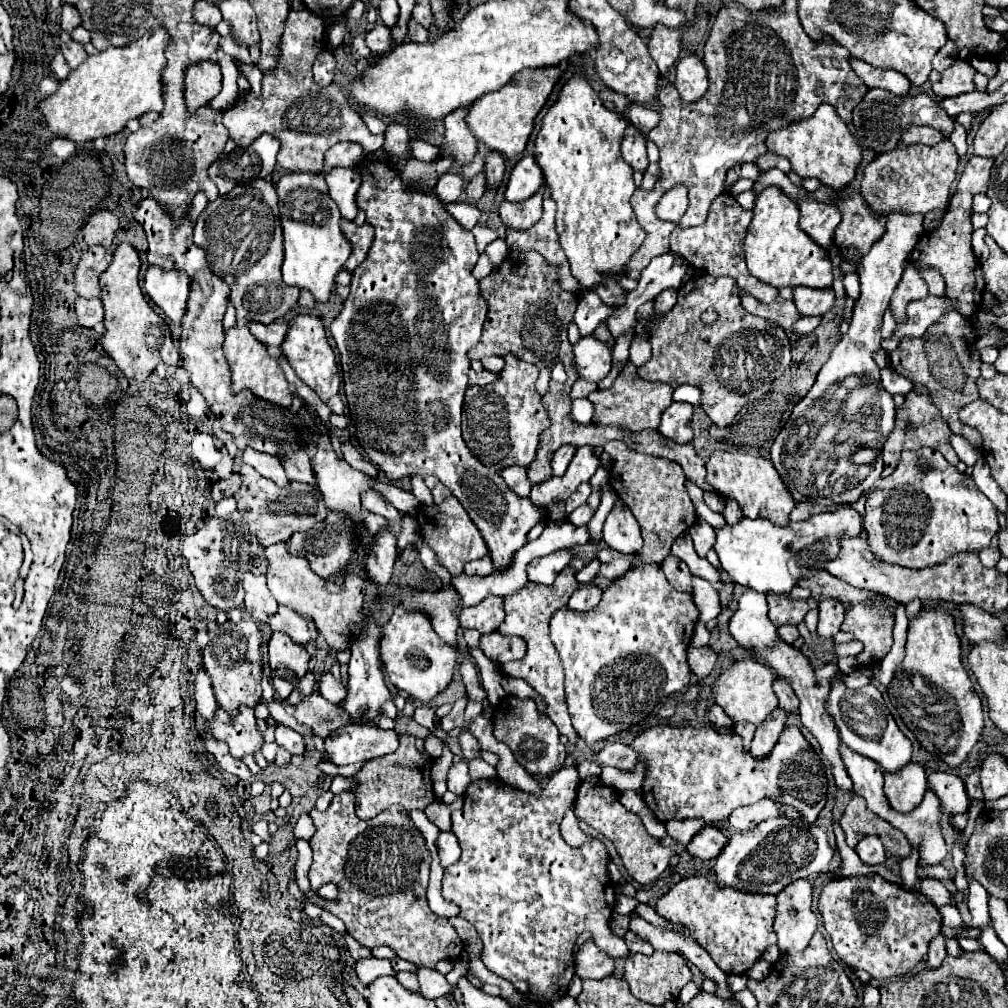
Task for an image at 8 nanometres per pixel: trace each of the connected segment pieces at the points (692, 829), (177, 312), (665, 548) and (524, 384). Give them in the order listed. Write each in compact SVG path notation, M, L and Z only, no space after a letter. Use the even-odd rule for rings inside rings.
M688 818L688 820L668 820L666 822L666 830L668 830L668 836L674 838L678 844L686 846L692 836L704 826L704 820L702 818Z
M150 266L144 276L144 290L152 302L162 308L170 322L180 324L180 318L184 318L184 310L188 306L190 282L192 280L186 272L166 272L158 266Z
M610 440L604 450L614 460L610 468L610 486L624 500L624 504L632 510L638 524L642 526L644 546L640 548L638 556L646 564L660 564L670 554L672 542L678 536L686 534L696 522L694 506L684 488L684 470L680 470L680 464L672 460L652 458L652 454L638 454L618 440Z
M514 354L504 356L506 366L500 372L500 380L488 384L486 388L470 386L464 398L462 410L462 436L472 454L488 468L504 470L508 466L528 466L540 446L540 434L550 426L546 410L536 392L538 368L526 364ZM486 392L494 392L500 398L484 398Z

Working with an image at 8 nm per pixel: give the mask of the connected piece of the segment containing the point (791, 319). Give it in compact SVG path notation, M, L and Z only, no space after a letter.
M740 290L740 298L742 298L744 310L748 310L754 316L762 316L762 318L768 318L768 320L776 322L778 326L782 326L788 332L790 340L794 340L794 342L800 340L800 334L792 334L792 326L794 326L794 322L798 322L802 318L802 314L796 310L792 300L778 298L772 304L762 304L754 296L746 294L744 290Z

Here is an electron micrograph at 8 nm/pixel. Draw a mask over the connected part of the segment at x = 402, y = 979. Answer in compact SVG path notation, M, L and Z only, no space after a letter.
M398 972L398 974L396 974L396 980L398 980L406 990L410 990L410 992L418 992L418 990L420 990L418 978L416 978L416 974L412 974L412 972Z

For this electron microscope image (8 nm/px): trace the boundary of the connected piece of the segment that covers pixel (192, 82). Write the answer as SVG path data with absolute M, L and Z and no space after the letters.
M200 62L186 70L184 96L188 112L206 106L222 90L222 72L214 62Z

